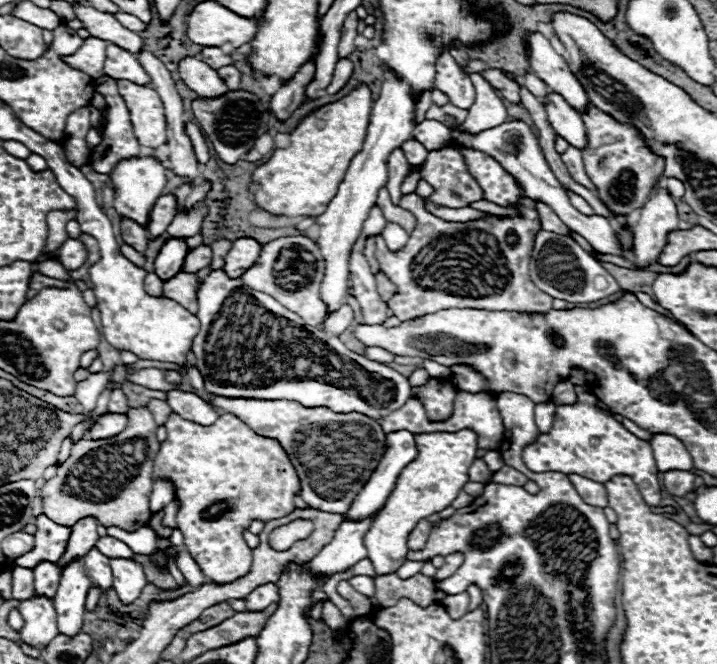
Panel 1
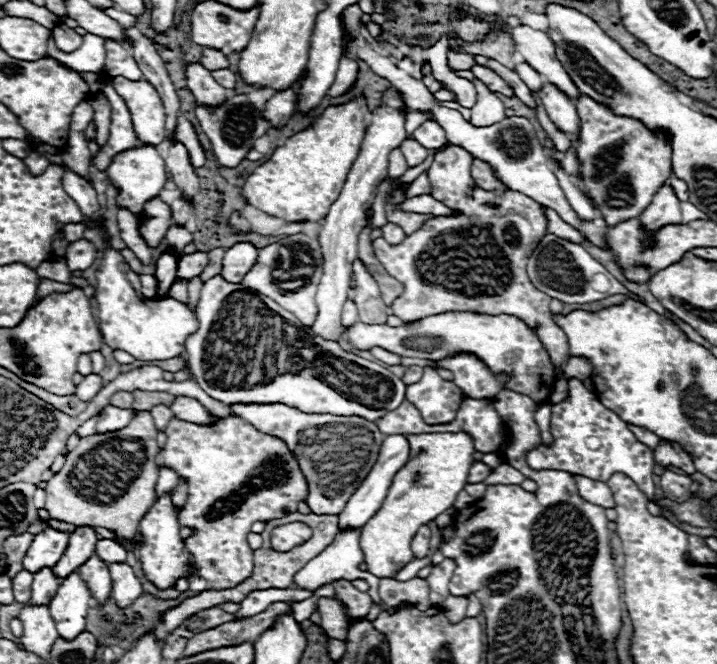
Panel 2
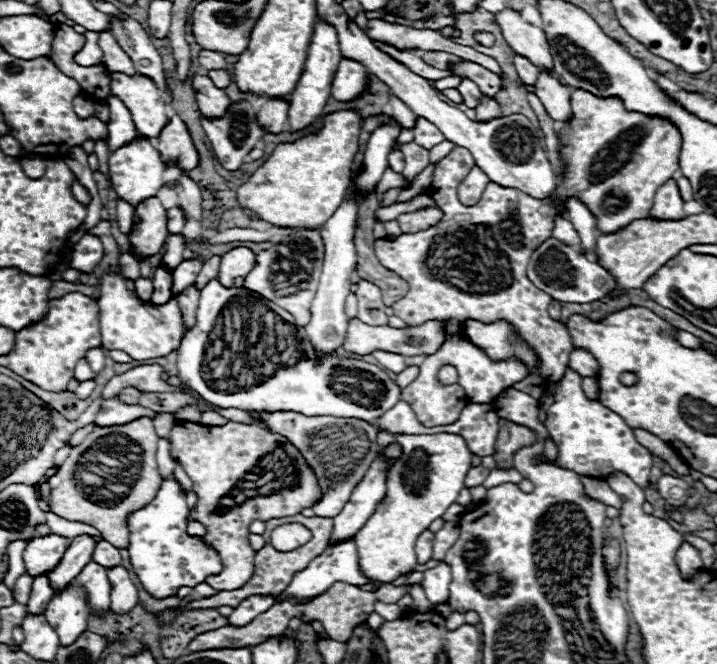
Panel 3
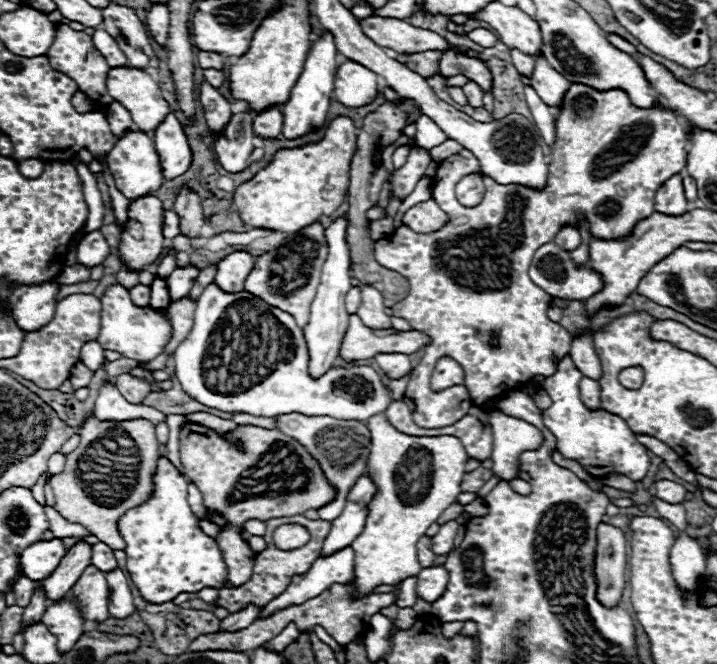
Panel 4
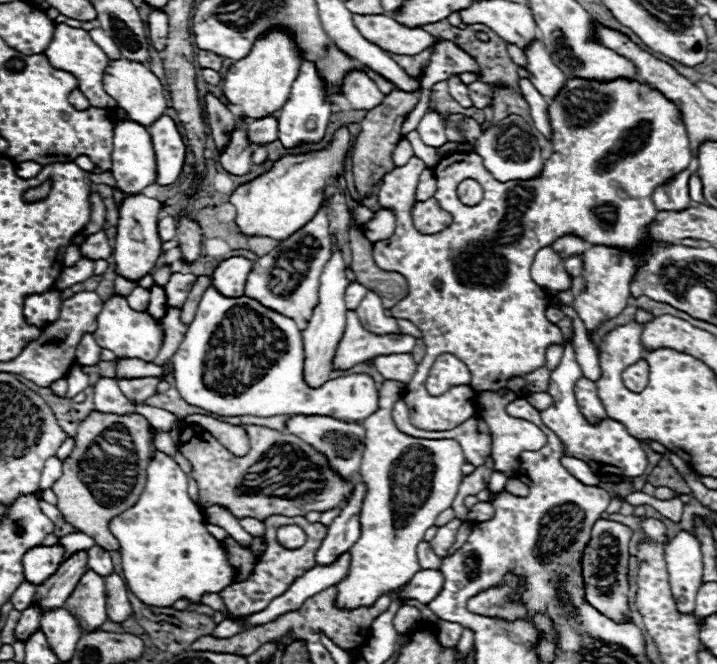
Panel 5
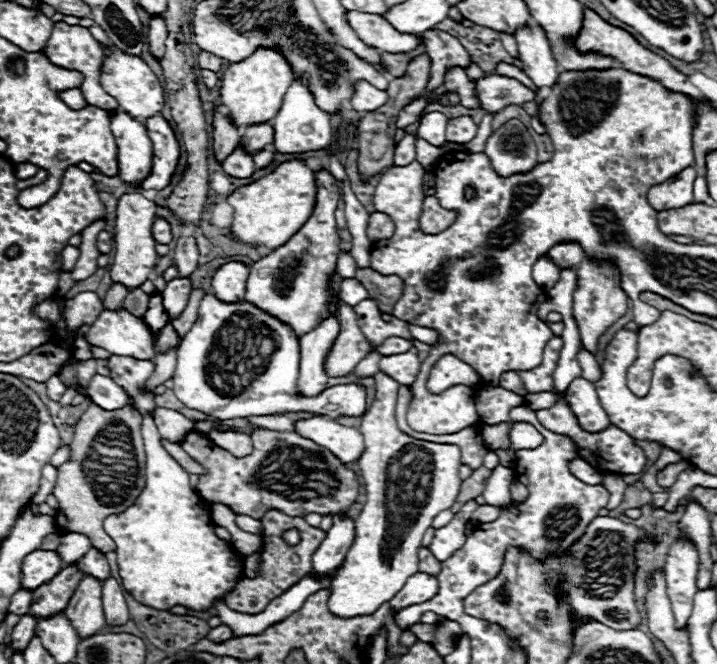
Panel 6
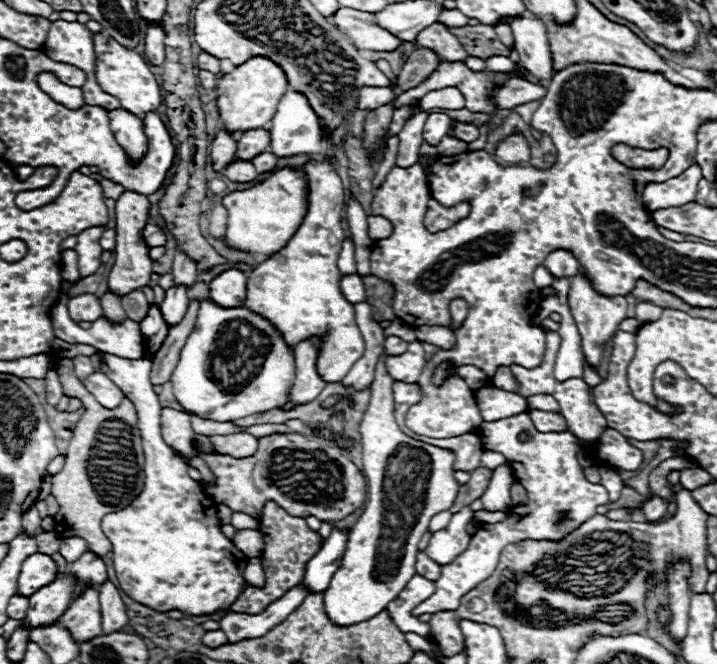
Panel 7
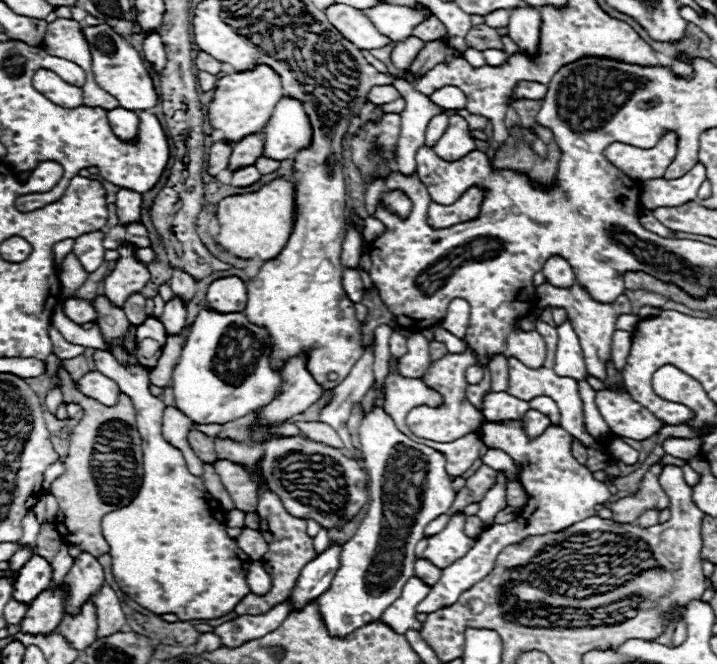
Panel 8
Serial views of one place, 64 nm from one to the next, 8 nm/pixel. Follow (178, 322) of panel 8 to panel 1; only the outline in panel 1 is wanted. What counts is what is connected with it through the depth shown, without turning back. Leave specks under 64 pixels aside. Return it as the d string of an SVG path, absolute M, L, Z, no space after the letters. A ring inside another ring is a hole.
M200 244L200 246L194 248L192 252L188 252L182 270L186 270L186 272L198 272L198 270L202 270L204 266L208 266L210 260L212 260L212 248Z

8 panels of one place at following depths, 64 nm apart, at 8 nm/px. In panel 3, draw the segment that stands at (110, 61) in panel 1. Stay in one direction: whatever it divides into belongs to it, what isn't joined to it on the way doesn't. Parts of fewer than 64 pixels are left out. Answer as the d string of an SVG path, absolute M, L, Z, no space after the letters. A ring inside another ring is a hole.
M100 32L98 44L104 52L104 66L108 66L108 72L120 70L122 74L138 74L130 56L122 50L122 46L114 40L114 36L110 32Z

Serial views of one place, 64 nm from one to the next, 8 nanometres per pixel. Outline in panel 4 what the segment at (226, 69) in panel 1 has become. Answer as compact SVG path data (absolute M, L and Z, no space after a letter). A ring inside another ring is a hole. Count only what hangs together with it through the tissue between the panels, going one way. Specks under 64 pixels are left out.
M212 68L204 70L204 78L206 78L212 86L216 86L216 88L220 88L220 86L226 82L226 74L224 74L222 70L212 70Z

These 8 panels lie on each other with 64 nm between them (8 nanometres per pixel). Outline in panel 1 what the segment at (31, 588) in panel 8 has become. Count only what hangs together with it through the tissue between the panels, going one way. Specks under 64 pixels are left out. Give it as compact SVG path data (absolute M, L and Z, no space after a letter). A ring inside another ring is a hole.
M40 514L36 518L36 534L34 534L34 548L26 552L24 556L16 558L12 564L14 566L28 566L34 568L38 562L48 560L48 562L58 562L60 556L66 550L68 536L72 528L54 524L50 518Z

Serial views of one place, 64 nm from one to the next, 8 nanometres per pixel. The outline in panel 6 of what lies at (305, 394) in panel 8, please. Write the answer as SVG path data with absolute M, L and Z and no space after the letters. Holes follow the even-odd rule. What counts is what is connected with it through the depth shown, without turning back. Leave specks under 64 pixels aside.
M336 316L324 318L314 330L300 338L300 394L314 396L326 388L328 374L324 360L340 334L340 322Z

